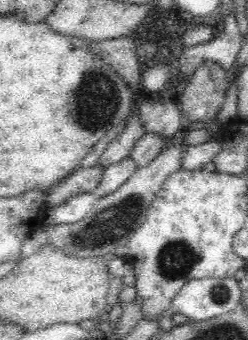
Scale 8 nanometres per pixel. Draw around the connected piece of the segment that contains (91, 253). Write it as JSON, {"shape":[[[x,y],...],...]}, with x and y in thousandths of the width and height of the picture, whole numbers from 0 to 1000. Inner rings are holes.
{"shape":[[[681,424],[593,488],[560,491],[536,518],[524,518],[452,571],[387,585],[387,600],[347,641],[298,659],[198,662],[165,653],[161,668],[190,676],[198,700],[181,724],[210,724],[262,744],[278,759],[415,756],[419,747],[456,744],[468,729],[512,724],[536,688],[589,647],[597,615],[641,571],[657,538],[714,500],[730,500],[730,465],[754,424]]]}

